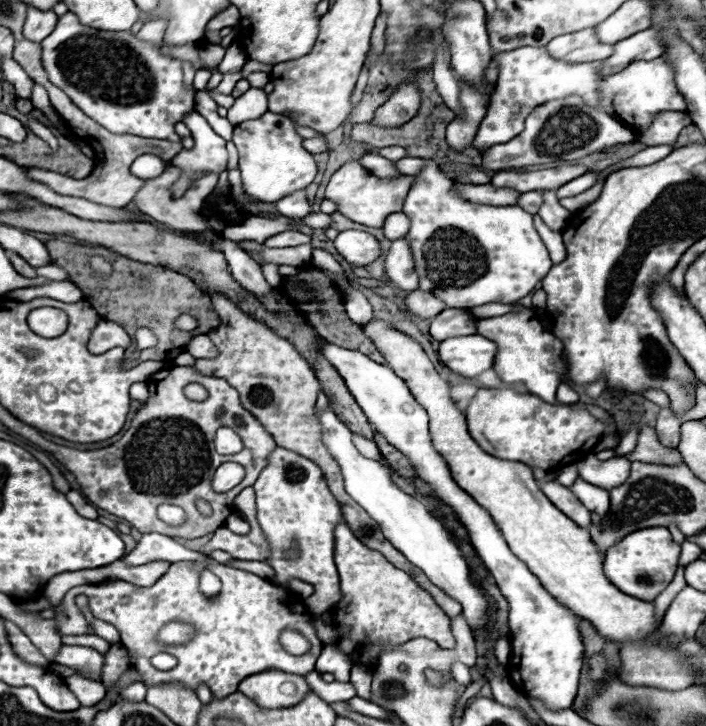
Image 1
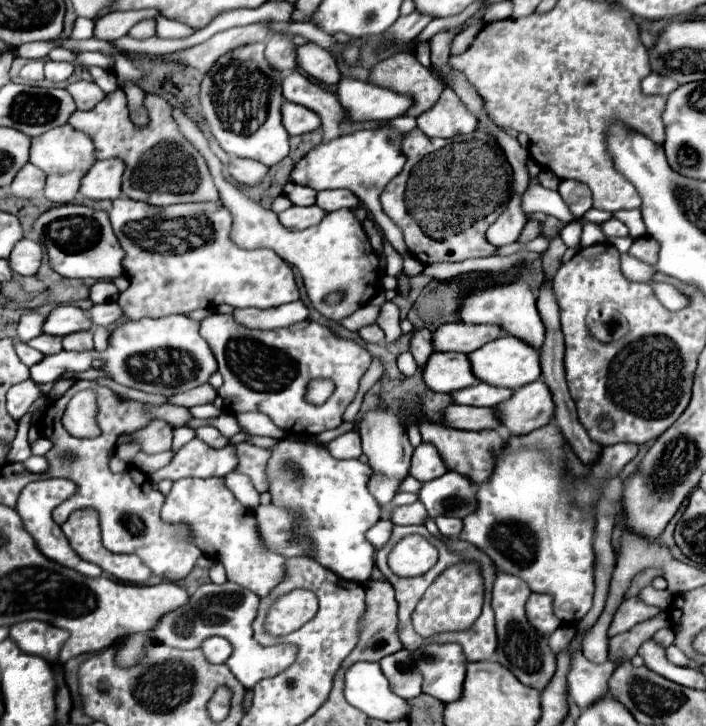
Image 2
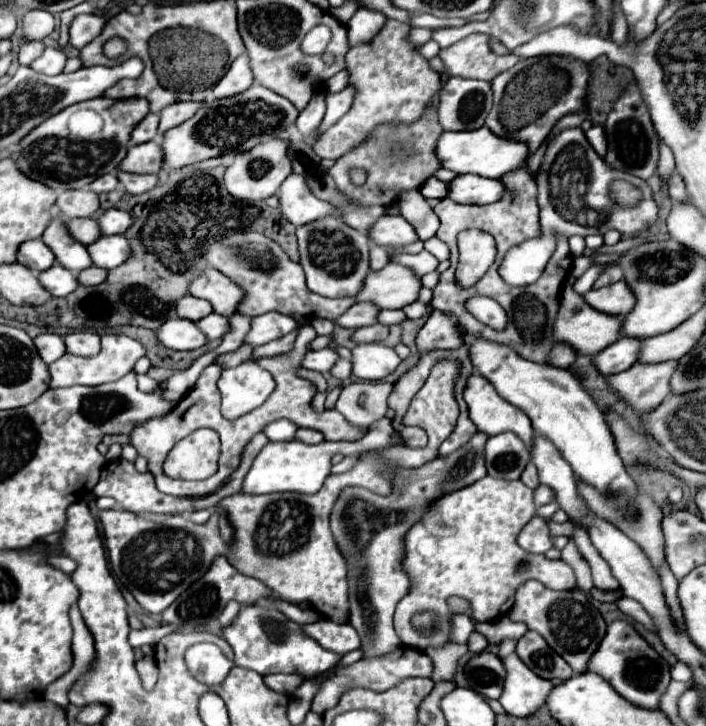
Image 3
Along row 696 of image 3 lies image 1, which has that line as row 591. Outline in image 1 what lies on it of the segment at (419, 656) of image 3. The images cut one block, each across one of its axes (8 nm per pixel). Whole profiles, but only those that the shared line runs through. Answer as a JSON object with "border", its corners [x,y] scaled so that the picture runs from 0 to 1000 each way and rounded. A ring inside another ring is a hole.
{"border":[[[391,617],[382,631],[377,647],[368,650],[360,664],[363,697],[365,697],[365,719],[371,730],[377,730],[377,741],[382,747],[382,771],[380,777],[391,785],[385,802],[397,810],[408,807],[411,796],[431,799],[445,807],[445,818],[436,824],[436,840],[445,848],[459,846],[470,837],[482,824],[482,799],[473,780],[473,725],[487,719],[479,691],[465,675],[459,653],[453,645],[402,617]],[[419,755],[422,766],[408,769],[408,760]]]}

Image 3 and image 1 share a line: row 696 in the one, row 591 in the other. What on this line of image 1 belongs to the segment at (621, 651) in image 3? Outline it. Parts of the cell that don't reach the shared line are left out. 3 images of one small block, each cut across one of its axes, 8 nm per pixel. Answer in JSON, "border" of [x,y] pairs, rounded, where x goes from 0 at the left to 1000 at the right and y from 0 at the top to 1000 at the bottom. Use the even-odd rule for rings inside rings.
{"border":[[[941,725],[909,727],[898,736],[881,741],[881,747],[870,749],[858,760],[856,788],[875,807],[881,815],[907,824],[907,826],[926,826],[955,796],[958,777],[963,769],[963,749],[958,749]]]}

